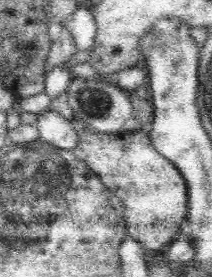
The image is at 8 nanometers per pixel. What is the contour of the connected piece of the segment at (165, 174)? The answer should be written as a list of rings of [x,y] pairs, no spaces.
[[[86,123],[75,130],[79,140],[70,152],[84,165],[90,167],[116,197],[124,201],[125,220],[128,223],[127,235],[133,237],[144,250],[160,250],[162,245],[172,242],[182,232],[184,226],[184,217],[188,209],[188,184],[180,170],[174,167],[174,163],[154,148],[149,134],[142,130],[124,129],[116,133],[100,133]]]

